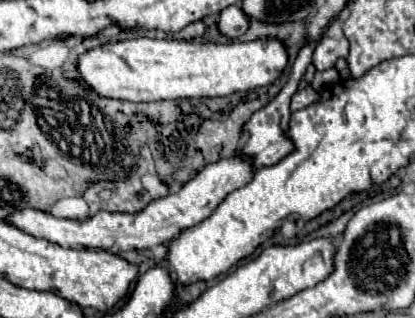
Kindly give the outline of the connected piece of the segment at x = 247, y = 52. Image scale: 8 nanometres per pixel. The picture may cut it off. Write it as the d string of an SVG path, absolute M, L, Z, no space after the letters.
M133 38L97 46L79 58L81 82L105 98L129 102L183 100L229 96L273 84L289 60L287 46L279 38L255 38L251 42L187 42Z

